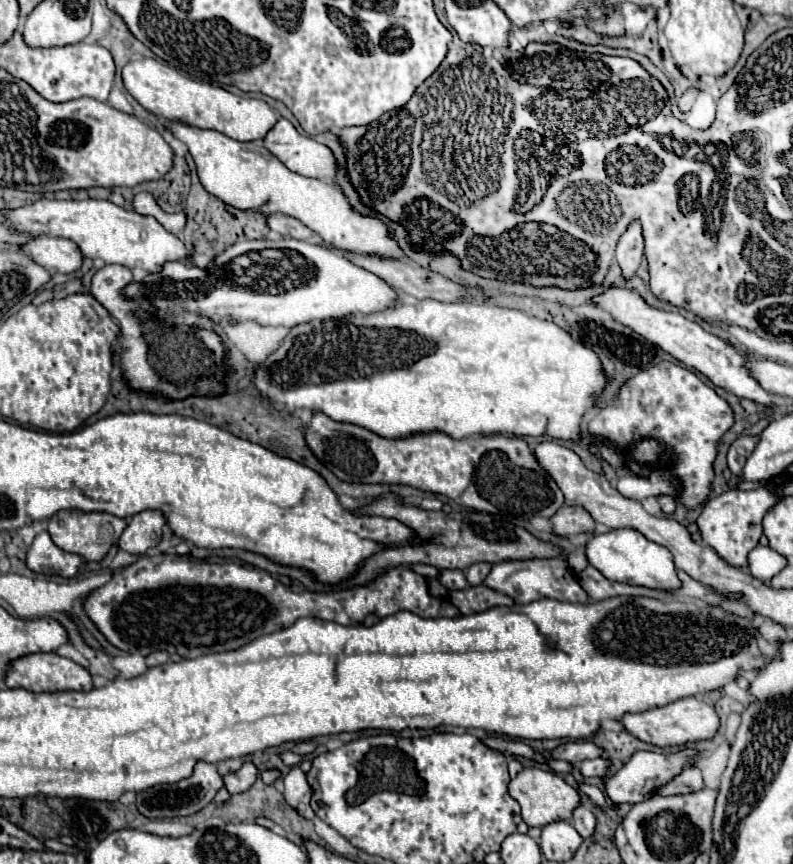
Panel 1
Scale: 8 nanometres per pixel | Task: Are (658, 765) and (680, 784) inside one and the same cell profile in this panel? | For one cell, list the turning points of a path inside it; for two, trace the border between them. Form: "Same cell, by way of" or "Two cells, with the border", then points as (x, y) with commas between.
Two cells, with the border (656, 793), (655, 790), (657, 788), (667, 784), (687, 764), (695, 764)

